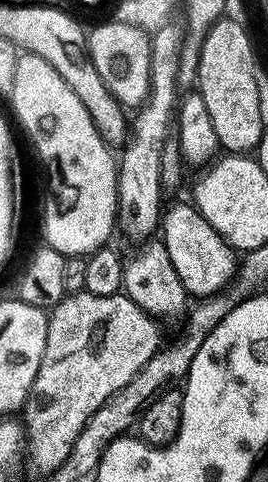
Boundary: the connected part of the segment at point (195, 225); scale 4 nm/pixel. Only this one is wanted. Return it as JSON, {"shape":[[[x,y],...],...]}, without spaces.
{"shape":[[[189,201],[168,206],[161,211],[160,241],[168,248],[172,268],[176,268],[176,276],[180,276],[180,284],[184,284],[187,295],[198,300],[210,298],[233,281],[239,264],[236,251]]]}

